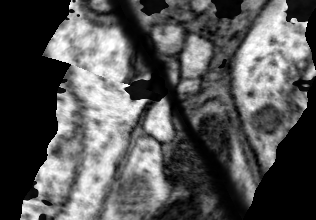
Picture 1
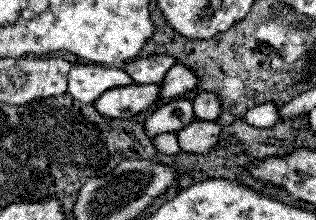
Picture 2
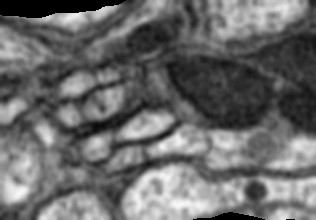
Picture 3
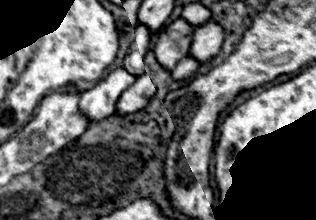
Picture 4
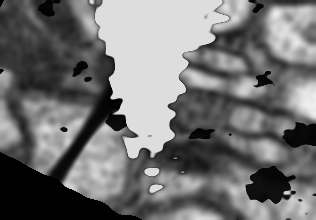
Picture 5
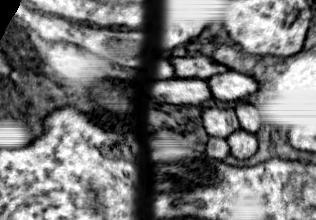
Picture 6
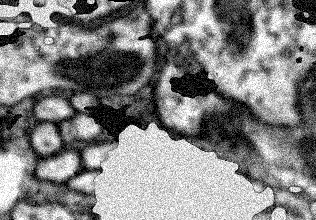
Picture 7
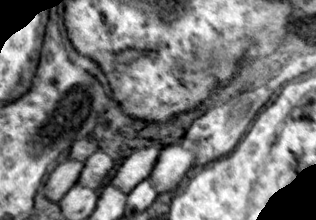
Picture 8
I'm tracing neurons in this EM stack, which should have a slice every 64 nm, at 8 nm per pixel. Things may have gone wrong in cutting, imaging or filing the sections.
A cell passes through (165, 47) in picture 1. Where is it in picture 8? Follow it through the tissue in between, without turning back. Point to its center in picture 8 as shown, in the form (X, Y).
(79, 203)

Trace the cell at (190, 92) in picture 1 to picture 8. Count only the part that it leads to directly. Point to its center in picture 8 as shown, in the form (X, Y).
(84, 150)

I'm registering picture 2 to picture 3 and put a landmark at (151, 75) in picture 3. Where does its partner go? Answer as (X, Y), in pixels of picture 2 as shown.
(127, 143)

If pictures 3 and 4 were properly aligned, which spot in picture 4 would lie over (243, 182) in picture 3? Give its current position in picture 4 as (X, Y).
(20, 116)

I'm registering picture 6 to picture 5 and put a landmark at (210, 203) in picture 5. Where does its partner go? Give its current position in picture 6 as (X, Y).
(187, 214)

